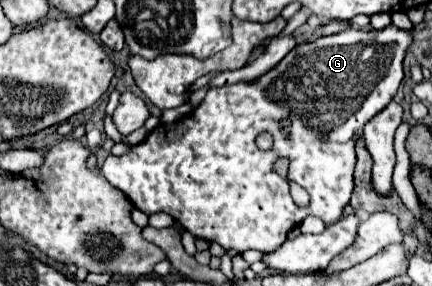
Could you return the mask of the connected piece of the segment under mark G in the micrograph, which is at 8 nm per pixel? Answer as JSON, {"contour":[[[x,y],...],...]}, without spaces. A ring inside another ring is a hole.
{"contour":[[[387,25],[373,33],[349,27],[347,31],[319,37],[311,43],[299,43],[281,59],[279,65],[259,79],[227,87],[211,87],[199,107],[195,107],[183,121],[161,123],[129,153],[121,157],[109,155],[101,173],[143,213],[151,215],[165,211],[191,235],[217,241],[225,251],[275,251],[275,247],[285,243],[287,233],[307,215],[315,215],[327,225],[341,217],[341,211],[349,203],[353,191],[355,165],[355,155],[341,155],[341,145],[347,145],[357,137],[371,115],[377,115],[393,99],[403,81],[403,59],[411,43],[413,31],[399,31],[395,25]],[[263,131],[273,135],[271,151],[259,151],[255,145],[255,137]],[[277,157],[287,157],[291,161],[287,177],[279,177],[273,171],[273,161]],[[289,181],[307,189],[311,195],[309,207],[297,207],[293,203],[289,195]]]}

